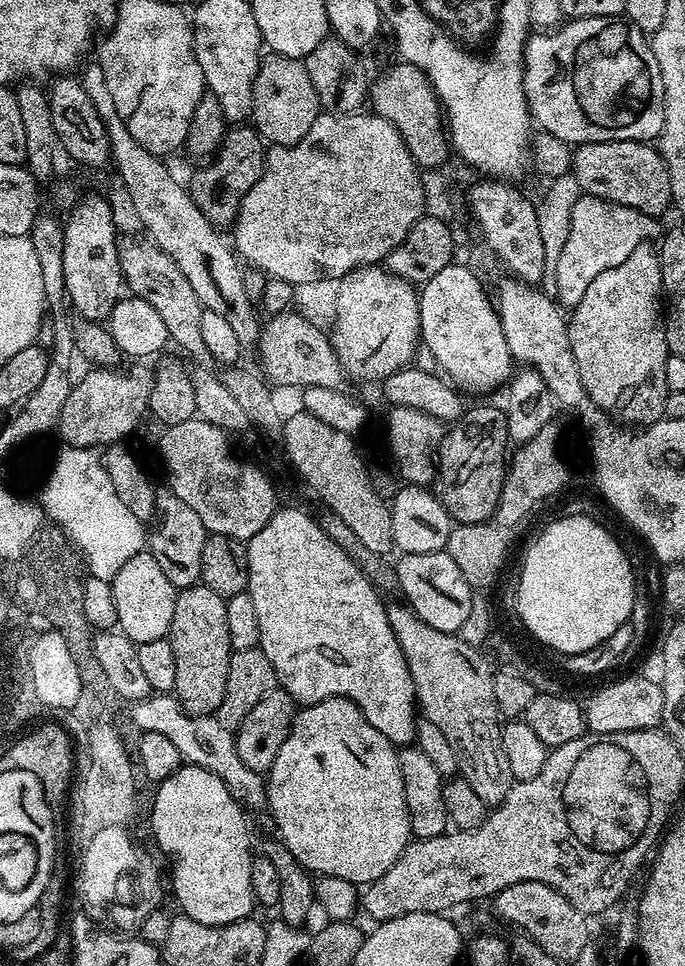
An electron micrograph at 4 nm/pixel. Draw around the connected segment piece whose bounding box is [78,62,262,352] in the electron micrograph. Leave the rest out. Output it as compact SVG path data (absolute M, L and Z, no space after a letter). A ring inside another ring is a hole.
M99 63L79 73L78 79L86 90L86 95L94 104L98 116L106 126L107 140L110 142L112 164L132 202L132 208L142 222L149 239L166 255L173 258L182 274L196 292L203 307L225 318L237 335L241 351L252 351L259 345L261 321L254 316L255 307L246 296L242 281L243 267L235 251L223 242L219 232L199 210L187 187L174 179L166 163L159 156L146 150L144 146L126 129L121 115L110 95L110 86L106 86L106 74L102 74Z

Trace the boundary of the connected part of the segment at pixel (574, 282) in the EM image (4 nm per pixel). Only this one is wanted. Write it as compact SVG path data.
M582 194L572 208L570 232L558 260L557 303L566 310L576 308L598 274L624 262L642 243L649 243L659 237L662 230L659 224L657 217L642 214L632 207Z

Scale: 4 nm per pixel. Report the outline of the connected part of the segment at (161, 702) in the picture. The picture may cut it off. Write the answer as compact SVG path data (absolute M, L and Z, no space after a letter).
M155 693L131 705L129 717L139 726L141 733L163 734L178 747L181 759L217 774L227 784L231 796L247 811L264 812L267 809L268 794L265 777L250 770L238 757L235 733L222 726L219 717L191 716L181 706L175 695Z

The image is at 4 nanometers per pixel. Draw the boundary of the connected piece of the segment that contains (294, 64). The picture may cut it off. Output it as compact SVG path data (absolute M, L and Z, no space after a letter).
M277 52L261 55L258 74L254 78L252 91L251 123L260 134L261 140L272 146L289 148L306 138L310 126L322 115L318 94L306 74L303 60L286 58Z

